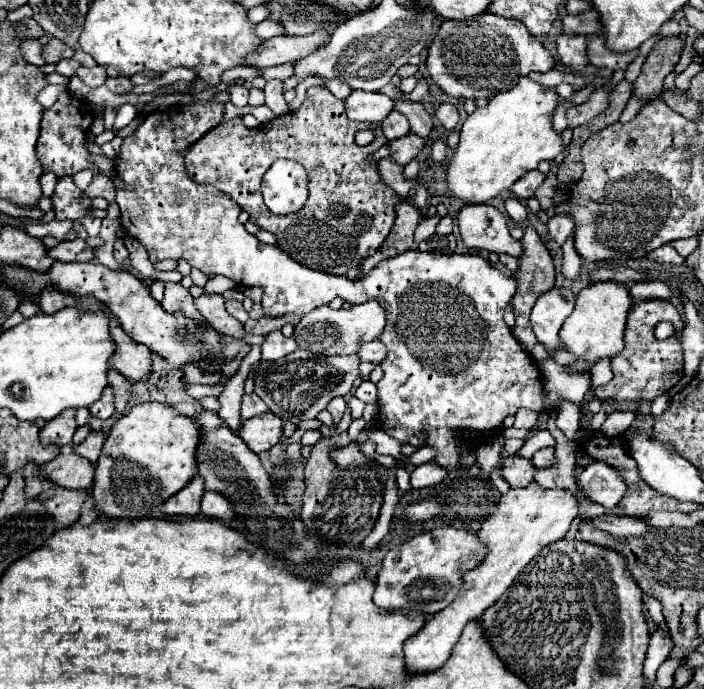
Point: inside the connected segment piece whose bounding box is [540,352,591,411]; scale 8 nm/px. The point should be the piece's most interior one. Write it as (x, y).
(559, 384)

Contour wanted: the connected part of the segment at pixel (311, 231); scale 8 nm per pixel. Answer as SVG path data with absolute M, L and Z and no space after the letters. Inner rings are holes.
M311 87L307 89L305 101L299 109L285 113L283 117L275 117L269 123L263 123L255 129L249 129L243 125L241 117L235 117L231 121L225 121L213 131L207 131L197 143L193 143L185 153L185 171L195 183L213 185L225 195L229 195L241 209L249 213L249 221L253 221L257 227L271 231L277 237L277 245L295 261L299 261L305 267L333 273L333 275L345 275L351 267L361 265L367 257L371 257L389 235L393 221L395 221L395 205L397 201L403 201L397 197L397 193L387 187L379 173L377 173L377 161L365 163L365 157L379 147L387 143L381 125L379 123L357 123L349 121L345 115L345 103L337 99L329 89L325 87ZM361 129L369 129L375 133L375 141L361 147L355 143L355 133ZM277 159L293 159L301 163L309 175L309 197L307 203L301 207L299 213L293 215L273 215L261 195L261 181L265 171L271 167Z

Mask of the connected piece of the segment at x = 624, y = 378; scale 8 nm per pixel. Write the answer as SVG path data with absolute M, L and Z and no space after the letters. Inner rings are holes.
M649 299L635 303L627 315L625 325L625 349L611 359L613 379L601 387L595 389L597 399L615 399L615 401L653 401L659 395L665 395L671 387L675 387L677 381L683 377L683 351L677 339L677 333L683 329L683 319L675 305L671 301L661 299ZM661 321L669 321L675 327L675 335L667 339L655 337L655 327Z

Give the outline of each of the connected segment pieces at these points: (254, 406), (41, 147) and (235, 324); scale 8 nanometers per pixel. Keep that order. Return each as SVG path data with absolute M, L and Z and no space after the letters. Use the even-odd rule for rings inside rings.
M253 393L253 395L243 395L243 405L241 405L241 421L247 421L255 415L265 413L267 407L263 405L263 401Z
M59 95L53 107L43 111L41 119L41 135L37 141L37 157L43 163L43 171L51 171L57 177L75 175L83 169L93 173L109 175L113 169L113 161L105 155L93 155L85 147L85 137L89 133L89 125L79 125L79 119L85 115L85 103L75 99L73 95Z
M203 293L199 299L195 299L195 305L201 311L201 315L205 317L205 321L209 325L213 325L215 331L241 337L241 323L225 311L225 297L223 295Z

